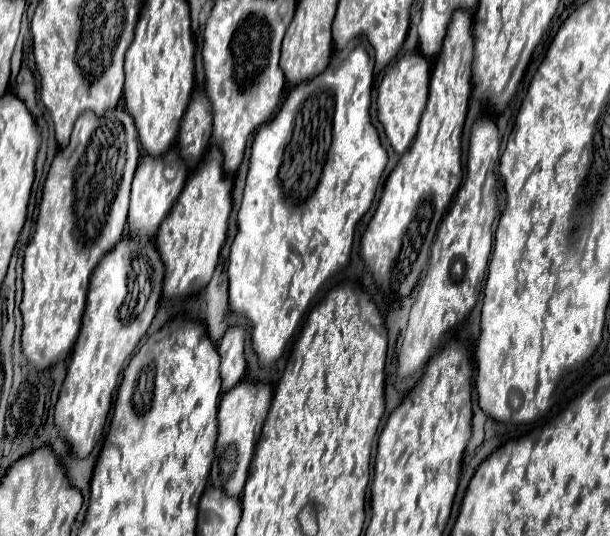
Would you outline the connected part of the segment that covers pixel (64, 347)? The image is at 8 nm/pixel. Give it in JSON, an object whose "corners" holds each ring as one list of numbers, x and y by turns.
{"corners":[[116,112,116,120,120,120,120,124,76,124,70,144,56,154,44,182,36,232,24,254,24,298,20,304,24,316,22,354,36,370,46,370,70,356,82,326,90,274,124,234,130,184,140,160,140,144,132,116,128,112]]}

